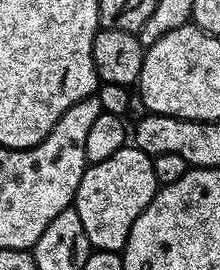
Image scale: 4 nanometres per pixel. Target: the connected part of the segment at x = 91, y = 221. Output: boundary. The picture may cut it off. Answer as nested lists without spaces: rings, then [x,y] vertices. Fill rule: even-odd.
[[[132,145],[121,147],[119,153],[111,153],[107,161],[88,164],[83,181],[79,181],[75,206],[79,221],[83,221],[83,233],[87,233],[90,248],[98,251],[124,251],[131,225],[135,225],[135,217],[147,209],[158,186],[153,156]]]

